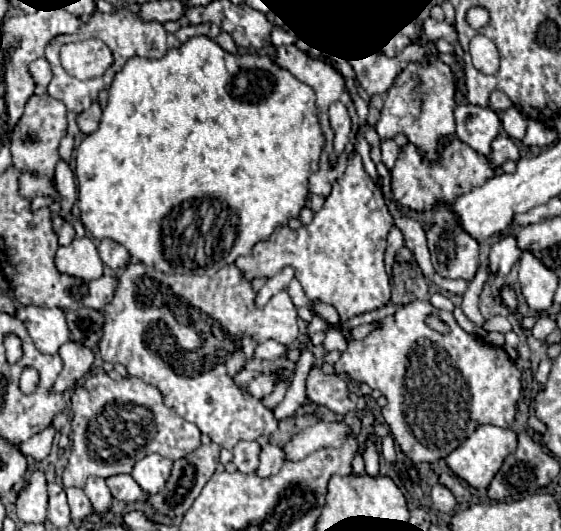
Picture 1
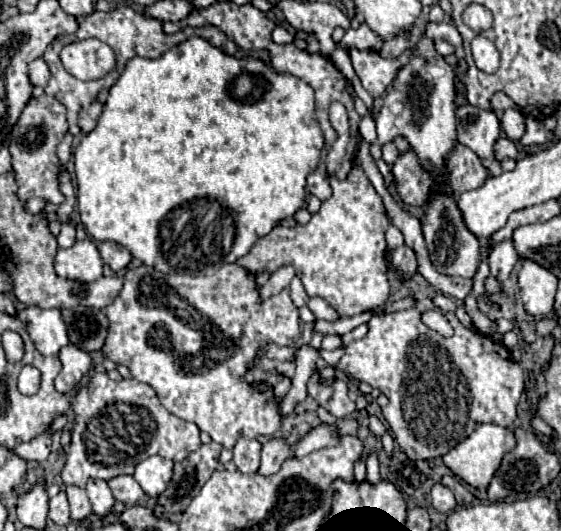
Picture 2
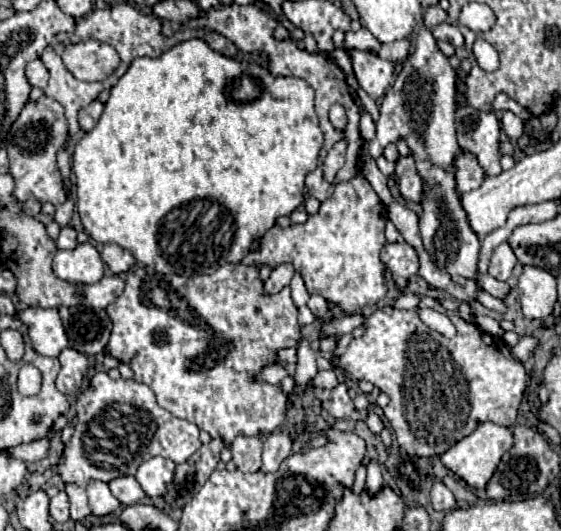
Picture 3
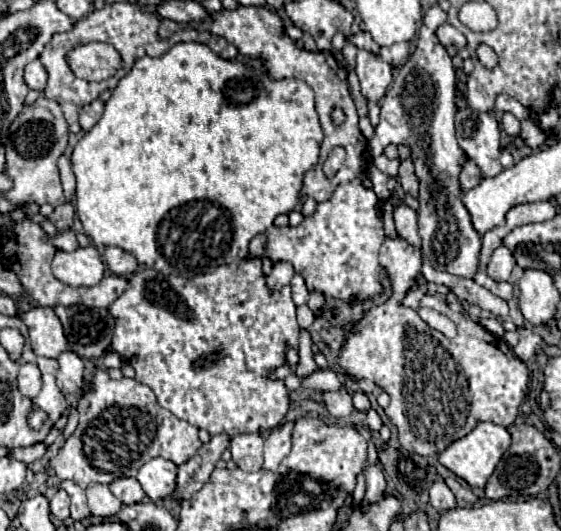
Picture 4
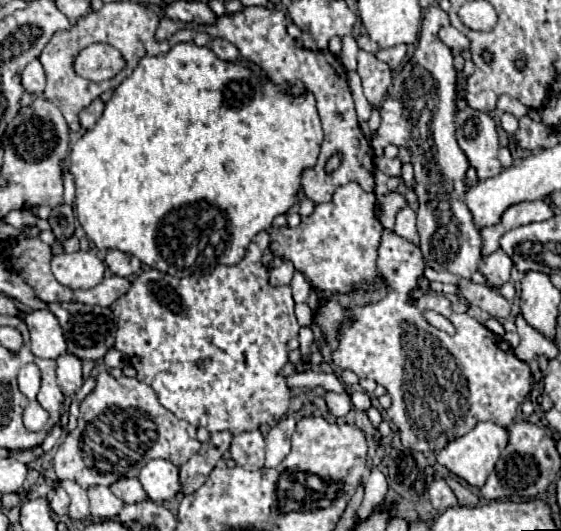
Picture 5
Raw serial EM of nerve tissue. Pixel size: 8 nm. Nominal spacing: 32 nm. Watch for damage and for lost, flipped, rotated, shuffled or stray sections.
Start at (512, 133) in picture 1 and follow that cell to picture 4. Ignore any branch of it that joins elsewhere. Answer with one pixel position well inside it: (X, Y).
(511, 124)

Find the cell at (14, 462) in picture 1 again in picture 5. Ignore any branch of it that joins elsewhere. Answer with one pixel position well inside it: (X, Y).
(7, 476)

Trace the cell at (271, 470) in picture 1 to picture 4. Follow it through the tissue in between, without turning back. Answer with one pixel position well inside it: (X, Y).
(277, 447)

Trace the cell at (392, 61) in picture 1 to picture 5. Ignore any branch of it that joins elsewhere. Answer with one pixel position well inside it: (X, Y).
(376, 79)

